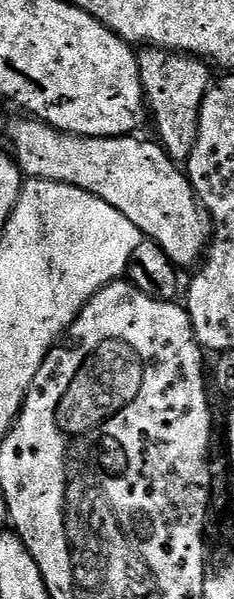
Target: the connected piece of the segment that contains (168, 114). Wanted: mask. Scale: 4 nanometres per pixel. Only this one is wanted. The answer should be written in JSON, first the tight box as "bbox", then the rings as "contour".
{"bbox":[136,45,214,164],"contour":[[[151,45],[145,46],[137,54],[136,60],[146,111],[150,116],[150,123],[156,126],[155,138],[176,164],[183,164],[190,157],[190,153],[194,153],[194,145],[198,141],[202,101],[214,82],[214,75],[208,72],[209,64],[199,57],[169,53]]]}

